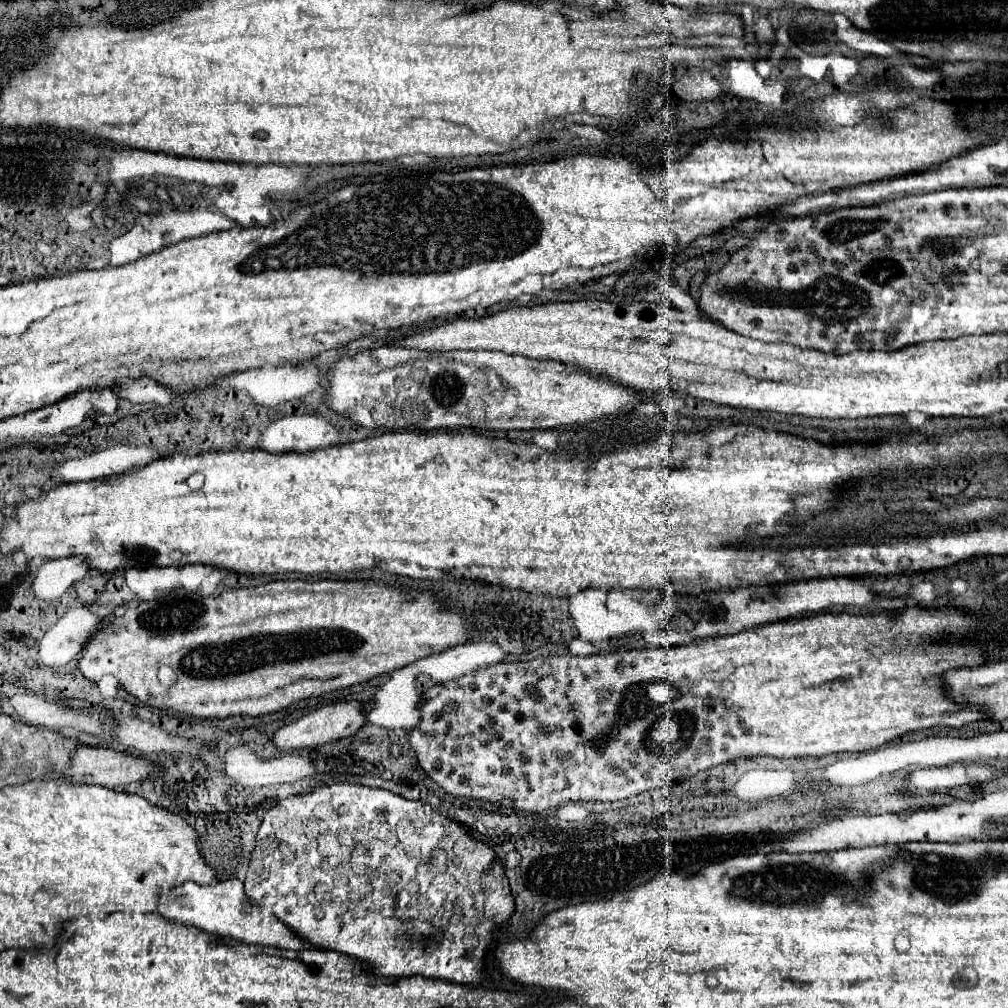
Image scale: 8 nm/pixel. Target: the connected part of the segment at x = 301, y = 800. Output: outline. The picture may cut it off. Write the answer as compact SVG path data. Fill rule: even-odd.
M335 783L327 787L313 789L303 795L293 795L287 799L281 799L275 807L271 807L257 833L257 845L249 859L249 871L243 881L245 895L256 903L249 909L249 915L263 915L263 917L279 917L285 925L289 925L297 935L311 941L311 945L327 951L339 951L345 955L351 955L363 963L371 965L371 971L375 975L397 975L397 977L409 977L409 975L423 975L423 977L435 977L435 979L447 979L455 983L481 983L483 981L483 963L485 955L491 953L495 941L501 935L501 927L507 927L507 921L511 919L515 911L515 903L509 889L509 879L505 875L505 869L501 865L501 859L497 853L487 847L483 841L477 841L469 837L469 833L455 821L447 819L439 811L435 811L425 801L411 801L401 795L395 795L385 789L373 789L365 785L353 785L353 783Z

